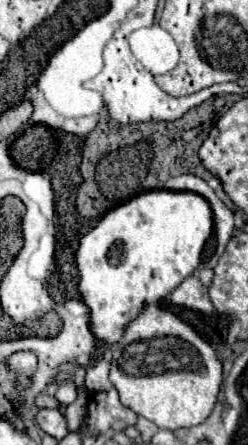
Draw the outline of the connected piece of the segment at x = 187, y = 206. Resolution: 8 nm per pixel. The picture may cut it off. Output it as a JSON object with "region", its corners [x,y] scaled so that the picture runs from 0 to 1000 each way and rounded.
{"region":[[[609,427],[577,431],[464,467],[448,467],[399,503],[359,517],[302,571],[302,589],[319,602],[319,656],[335,661],[335,679],[367,697],[367,746],[423,778],[456,778],[488,764],[504,728],[536,719],[577,679],[641,679],[698,647],[714,647],[778,607],[810,593],[819,553],[859,517],[859,476],[835,449],[786,431],[673,431],[673,427]]]}

